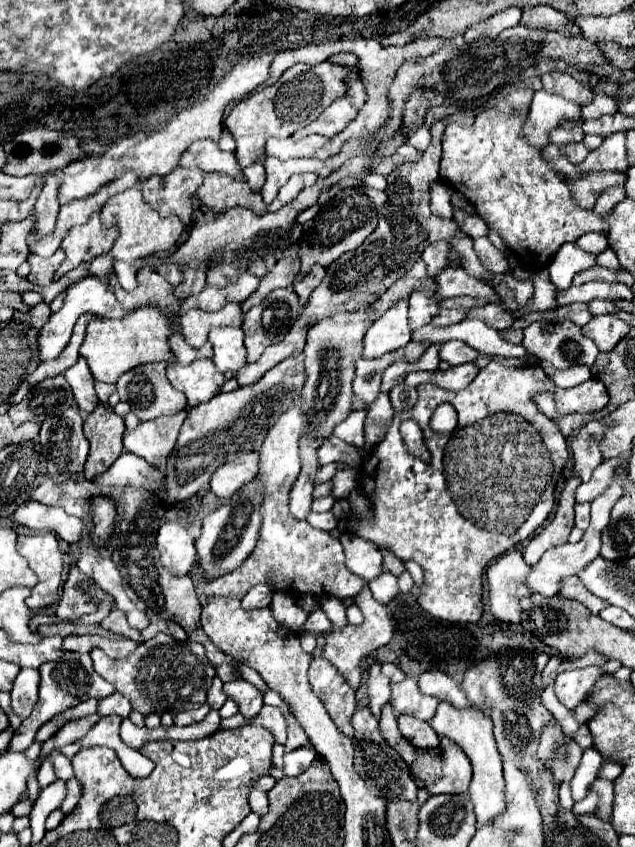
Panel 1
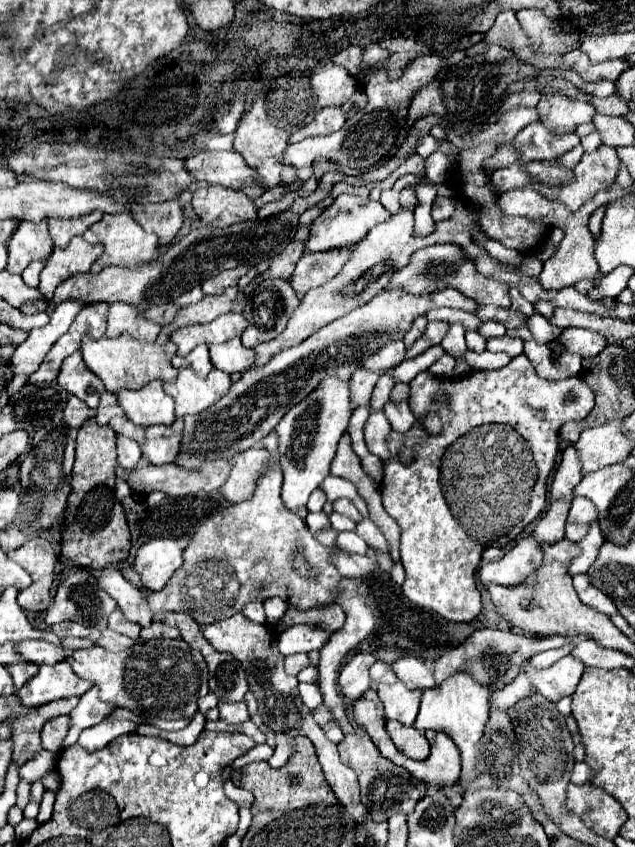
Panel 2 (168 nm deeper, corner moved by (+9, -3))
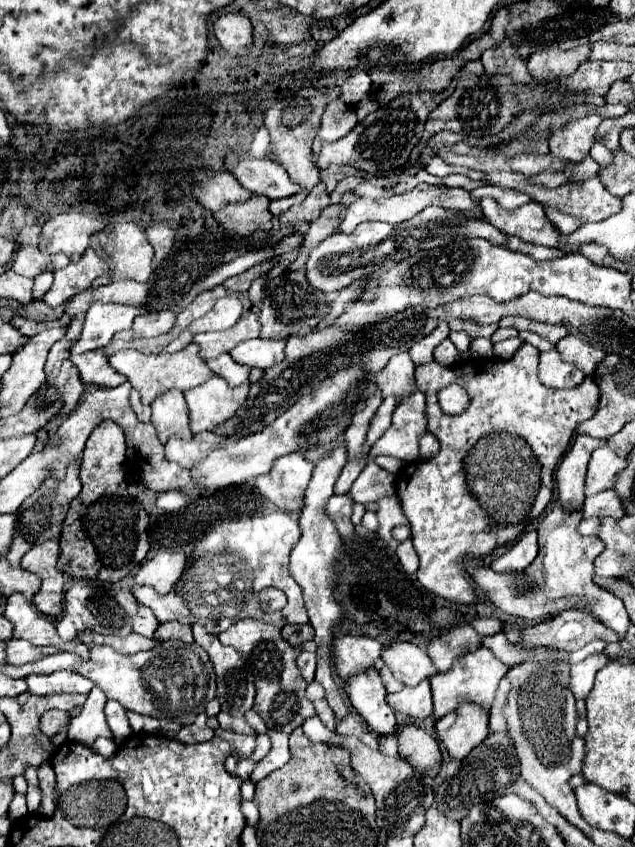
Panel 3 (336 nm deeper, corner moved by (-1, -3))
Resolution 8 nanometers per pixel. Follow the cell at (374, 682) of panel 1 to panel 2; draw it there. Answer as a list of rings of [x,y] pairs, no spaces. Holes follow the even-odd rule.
[[[355,653],[339,671],[339,691],[355,701],[359,699],[369,687],[371,687],[371,677],[369,677],[369,667],[375,663],[375,655],[371,653]]]

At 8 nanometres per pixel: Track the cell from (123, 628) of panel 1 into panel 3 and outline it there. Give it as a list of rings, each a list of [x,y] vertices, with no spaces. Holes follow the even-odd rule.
[[[141,605],[137,609],[137,615],[133,617],[133,631],[143,635],[143,637],[153,637],[153,631],[157,629],[157,625],[159,625],[159,621],[153,615],[153,611]]]

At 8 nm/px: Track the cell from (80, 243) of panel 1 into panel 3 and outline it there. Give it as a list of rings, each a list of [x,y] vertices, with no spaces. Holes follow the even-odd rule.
[[[91,247],[81,255],[79,261],[71,261],[67,267],[55,271],[55,281],[45,293],[43,301],[49,307],[63,305],[75,293],[91,287],[93,279],[107,273],[107,263]]]

